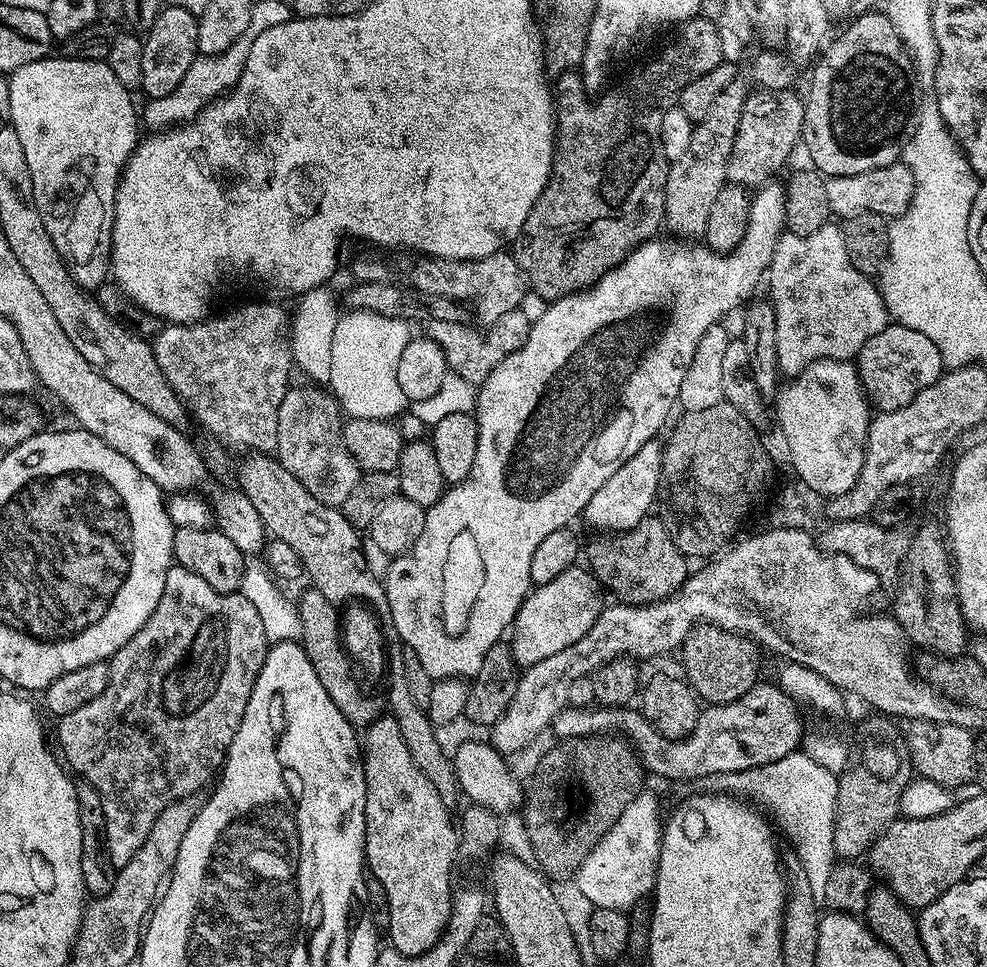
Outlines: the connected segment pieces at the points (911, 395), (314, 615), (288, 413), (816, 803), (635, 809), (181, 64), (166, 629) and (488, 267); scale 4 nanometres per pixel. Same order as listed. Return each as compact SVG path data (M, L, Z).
M895 322L887 324L881 332L874 334L874 338L870 338L870 342L866 342L866 346L862 346L859 356L855 357L854 367L860 374L860 385L864 388L864 395L882 412L902 410L902 406L914 402L914 398L922 394L926 386L934 386L934 382L938 382L938 378L946 371L942 354L938 354L938 346L934 346L934 342L926 338L926 334Z
M309 587L298 599L298 611L302 624L299 643L304 649L306 658L310 658L310 666L314 666L314 674L318 674L318 682L322 682L326 694L330 694L330 702L342 710L342 714L350 721L353 728L363 730L378 719L385 711L383 699L375 700L367 696L358 685L352 684L354 665L342 654L340 646L340 614L337 605L324 597L319 588Z
M289 387L288 393L282 398L282 406L278 406L278 442L275 455L280 464L286 466L286 470L290 470L290 474L294 474L294 478L298 478L298 482L302 482L302 486L306 486L306 490L314 494L314 498L318 498L318 502L342 506L350 495L350 490L354 490L360 480L362 470L344 445L342 416L335 396L323 387L310 387L312 388Z
M797 750L786 758L778 758L778 762L770 762L761 768L718 774L711 777L710 784L720 794L731 794L737 798L753 796L754 799L761 800L765 804L763 807L784 823L785 830L796 838L794 854L802 862L802 870L806 870L814 902L817 906L826 905L826 882L830 879L833 864L838 860L834 850L837 773L826 770L826 766L818 766L818 762L814 762L814 758L810 758L807 752Z
M651 790L642 791L630 806L626 806L622 818L610 826L608 833L600 837L588 853L590 859L584 863L581 872L581 887L594 908L627 913L641 903L644 895L647 897L655 889L661 835L660 804Z
M161 7L158 18L154 18L152 25L147 28L143 37L144 49L142 50L142 82L140 88L145 92L148 100L166 98L182 82L186 70L198 55L198 26L200 21L197 16L190 14L190 10L181 8Z
M173 563L166 574L166 586L162 590L162 598L158 598L158 606L154 606L154 614L150 614L150 618L146 618L142 630L138 630L138 634L134 634L134 638L130 638L130 642L126 642L126 646L122 646L112 656L108 664L106 690L102 690L102 694L98 694L98 698L94 698L94 702L86 702L86 706L74 710L74 714L66 714L55 721L56 736L60 739L61 749L59 748L59 751L62 756L62 751L64 751L63 759L66 761L67 767L77 777L80 775L81 781L92 784L94 790L98 790L98 794L102 798L104 842L108 846L108 857L112 859L117 869L126 866L126 862L130 862L130 858L134 858L134 854L138 854L138 850L142 846L142 842L146 842L158 814L162 810L166 810L166 806L170 806L176 800L185 800L188 796L197 795L201 791L199 788L206 787L208 779L210 779L210 784L213 777L217 775L225 756L228 755L230 742L234 742L234 734L238 734L242 714L246 714L246 702L250 702L254 682L262 670L269 647L270 641L266 638L266 630L262 630L262 618L258 618L258 610L254 610L251 602L246 602L246 598L239 592L214 590L214 586L210 586L202 578L198 578L198 574L186 570L181 564Z
M511 251L495 252L486 258L477 260L442 260L439 256L415 257L416 261L400 260L396 272L407 287L423 294L425 297L436 296L440 300L455 300L465 305L472 304L476 316L484 326L494 323L502 314L513 312L525 302L526 277L518 266Z

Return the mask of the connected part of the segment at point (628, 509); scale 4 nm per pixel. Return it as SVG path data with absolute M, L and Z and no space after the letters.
M659 439L646 442L646 446L639 448L631 458L622 462L622 466L618 466L618 470L614 470L613 476L606 478L606 483L584 507L582 520L600 534L625 532L638 526L638 522L642 522L653 511L660 490L663 457L664 444Z

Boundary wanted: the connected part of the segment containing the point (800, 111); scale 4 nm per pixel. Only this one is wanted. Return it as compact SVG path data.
M764 90L758 94L761 96L749 95L742 110L742 122L738 122L738 134L727 166L731 183L747 188L761 187L787 162L792 147L798 144L804 131L804 100L793 92Z

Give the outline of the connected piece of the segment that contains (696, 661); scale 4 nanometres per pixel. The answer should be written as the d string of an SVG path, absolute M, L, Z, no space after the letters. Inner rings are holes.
M697 624L690 630L678 649L684 659L683 679L692 685L693 692L705 705L734 702L746 694L761 679L761 649L756 641L741 636L739 632L727 632L717 624Z

